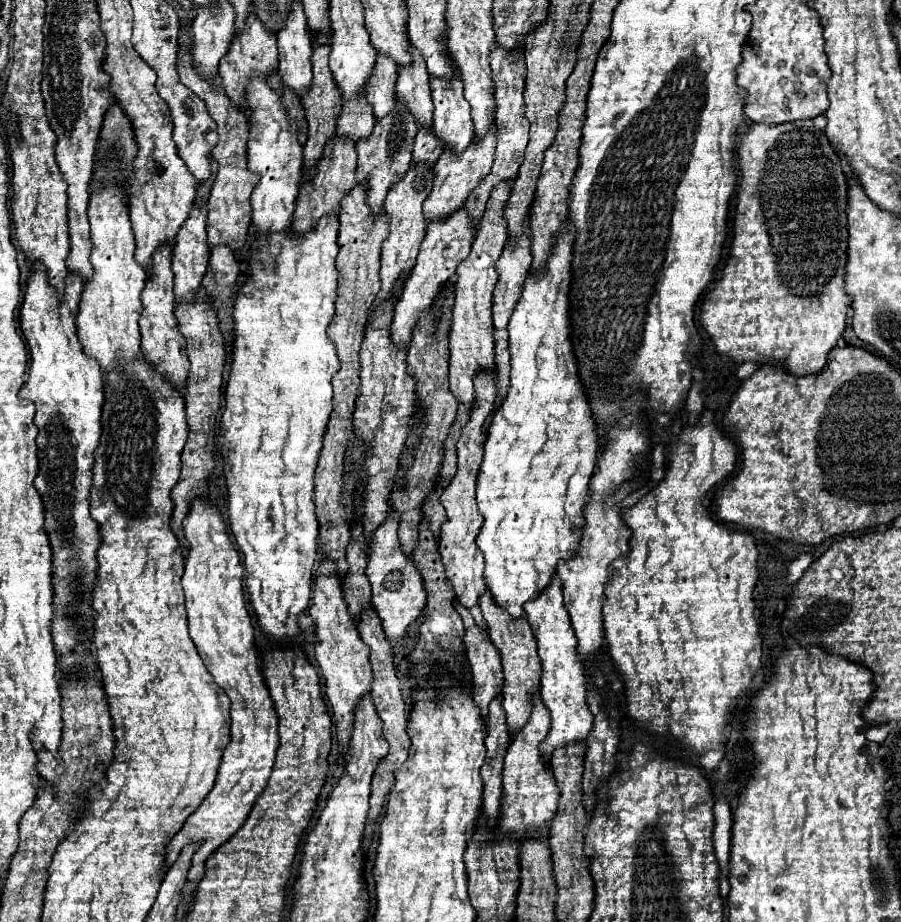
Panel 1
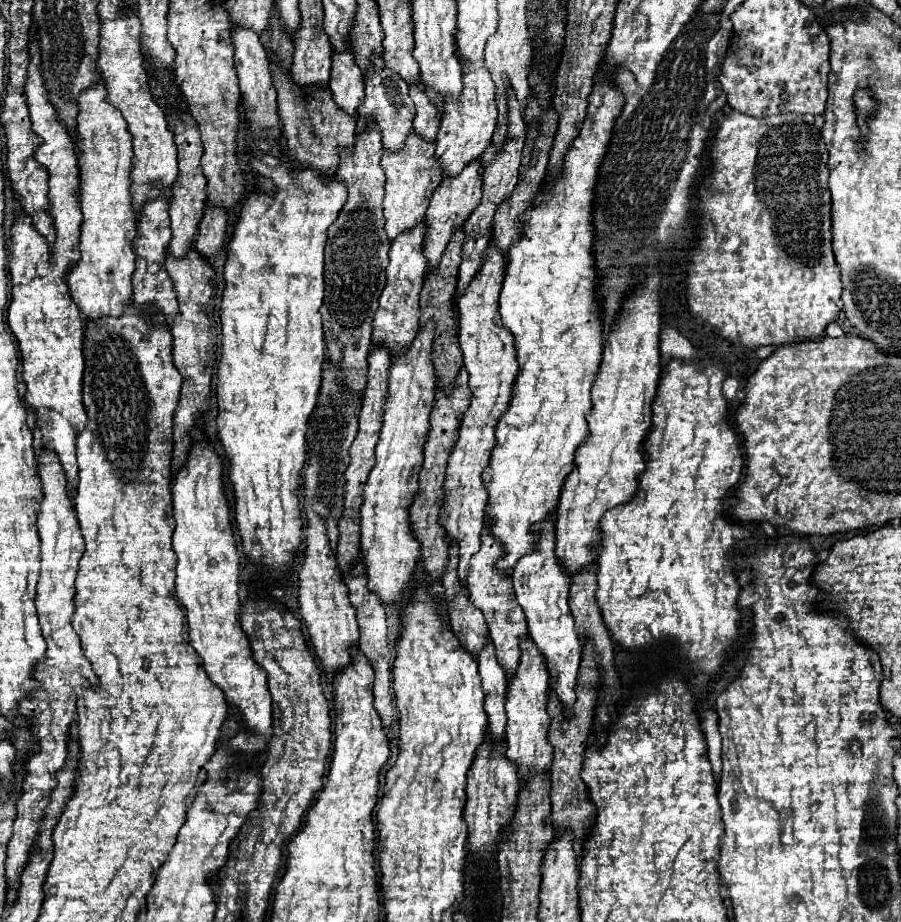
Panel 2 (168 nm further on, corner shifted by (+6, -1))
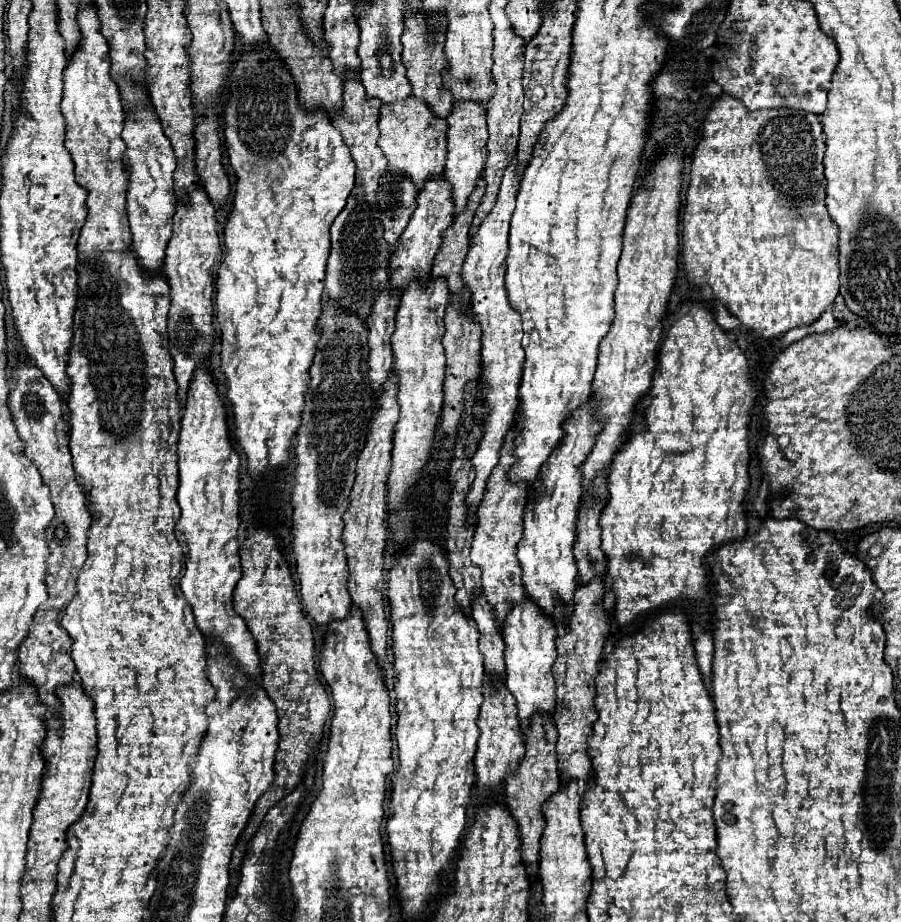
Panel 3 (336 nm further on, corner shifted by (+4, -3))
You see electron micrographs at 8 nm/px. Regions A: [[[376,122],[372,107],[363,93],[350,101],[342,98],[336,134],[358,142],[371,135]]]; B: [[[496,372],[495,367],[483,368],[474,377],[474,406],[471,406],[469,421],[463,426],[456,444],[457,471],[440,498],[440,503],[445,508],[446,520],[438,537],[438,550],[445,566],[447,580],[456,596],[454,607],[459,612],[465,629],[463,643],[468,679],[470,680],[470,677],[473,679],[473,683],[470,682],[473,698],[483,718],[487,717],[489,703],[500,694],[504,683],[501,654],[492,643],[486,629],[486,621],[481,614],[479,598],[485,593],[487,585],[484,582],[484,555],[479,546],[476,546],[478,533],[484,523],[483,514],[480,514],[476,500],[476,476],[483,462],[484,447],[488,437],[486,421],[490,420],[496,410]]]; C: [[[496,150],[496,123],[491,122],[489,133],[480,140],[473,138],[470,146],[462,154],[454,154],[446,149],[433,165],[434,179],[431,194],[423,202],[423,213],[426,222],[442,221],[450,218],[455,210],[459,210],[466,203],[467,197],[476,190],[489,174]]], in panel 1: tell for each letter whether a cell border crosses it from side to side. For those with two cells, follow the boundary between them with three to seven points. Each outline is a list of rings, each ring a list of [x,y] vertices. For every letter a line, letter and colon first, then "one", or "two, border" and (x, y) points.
A: one
B: two, border (455, 598), (470, 612), (474, 622), (485, 628)
C: one

